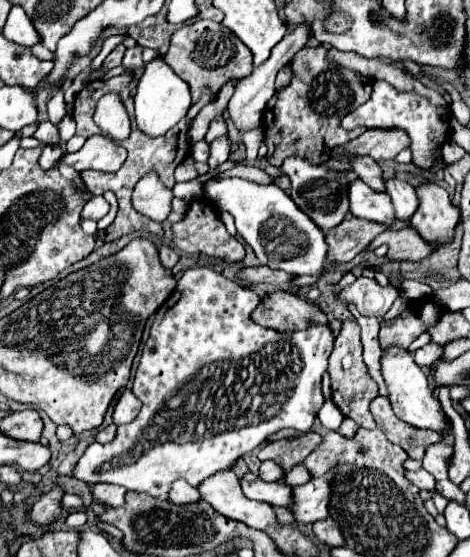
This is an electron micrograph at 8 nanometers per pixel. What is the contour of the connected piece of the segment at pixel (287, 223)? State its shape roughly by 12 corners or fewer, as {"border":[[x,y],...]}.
{"border":[[210,178],[260,264],[322,274],[324,232],[276,184]]}

